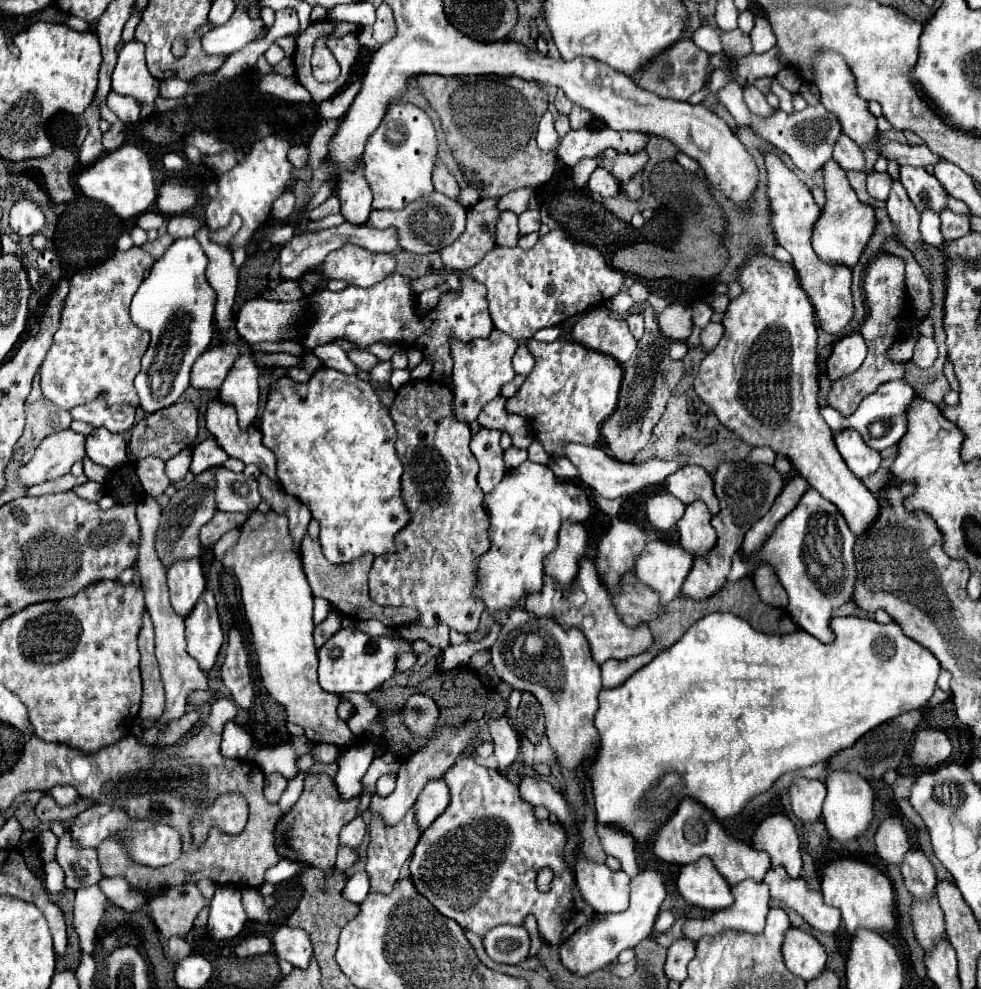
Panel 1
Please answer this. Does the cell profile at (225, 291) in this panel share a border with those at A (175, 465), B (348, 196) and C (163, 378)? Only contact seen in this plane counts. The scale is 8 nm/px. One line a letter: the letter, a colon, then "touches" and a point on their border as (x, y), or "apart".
A: apart
B: apart
C: touches (206, 278)

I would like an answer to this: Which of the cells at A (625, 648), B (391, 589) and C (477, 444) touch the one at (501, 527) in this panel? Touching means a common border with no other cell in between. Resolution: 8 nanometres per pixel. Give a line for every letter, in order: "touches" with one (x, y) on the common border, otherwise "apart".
A: touches (536, 591)
B: touches (479, 555)
C: touches (497, 484)

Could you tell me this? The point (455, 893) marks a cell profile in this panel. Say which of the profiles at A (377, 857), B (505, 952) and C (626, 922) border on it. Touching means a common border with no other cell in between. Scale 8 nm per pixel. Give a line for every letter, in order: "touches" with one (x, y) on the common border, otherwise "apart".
A: touches (416, 844)
B: touches (502, 924)
C: touches (578, 928)

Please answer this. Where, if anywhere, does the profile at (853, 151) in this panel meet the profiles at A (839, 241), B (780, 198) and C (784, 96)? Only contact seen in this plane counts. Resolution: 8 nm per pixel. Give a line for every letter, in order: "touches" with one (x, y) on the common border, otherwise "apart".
A: touches (839, 165)
B: apart
C: apart

